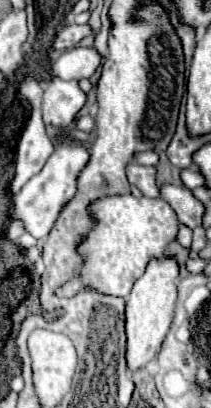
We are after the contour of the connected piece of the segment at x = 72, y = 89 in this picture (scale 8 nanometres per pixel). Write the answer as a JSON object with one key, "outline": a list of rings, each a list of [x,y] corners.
{"outline":[[[51,78],[45,84],[45,92],[43,92],[43,122],[49,126],[55,126],[55,128],[67,128],[85,102],[87,102],[87,94],[79,88],[77,80],[67,82],[61,78]]]}

